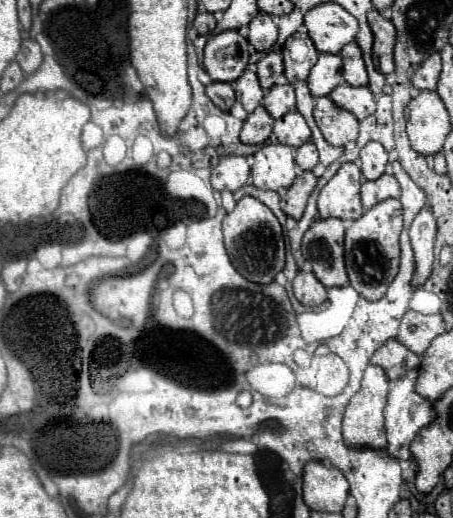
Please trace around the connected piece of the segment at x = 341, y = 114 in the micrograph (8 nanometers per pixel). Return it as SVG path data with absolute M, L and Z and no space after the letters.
M319 97L313 109L313 117L329 145L345 147L357 139L359 121L349 111L337 107L329 97Z

